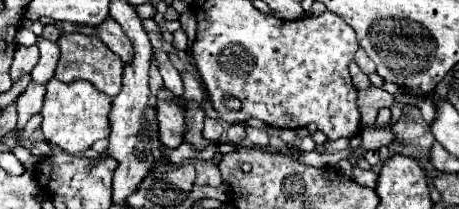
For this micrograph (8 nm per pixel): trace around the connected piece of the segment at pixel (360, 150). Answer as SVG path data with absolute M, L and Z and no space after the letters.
M364 128L360 132L362 143L360 147L351 150L349 158L359 158L368 150L376 150L376 148L388 147L394 140L394 134L391 128Z

